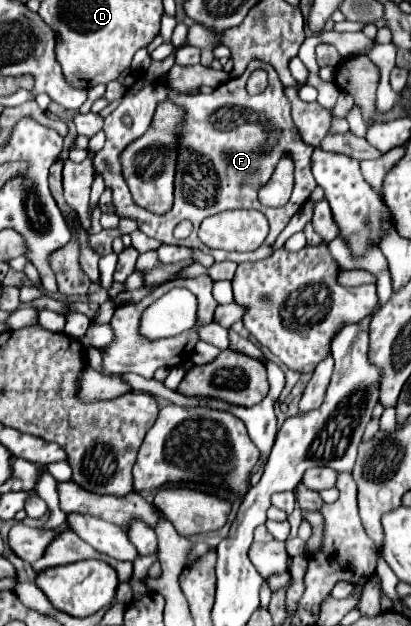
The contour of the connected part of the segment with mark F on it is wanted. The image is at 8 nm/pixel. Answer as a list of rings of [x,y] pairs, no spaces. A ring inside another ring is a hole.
[[[262,60],[250,62],[246,72],[240,78],[232,78],[232,80],[220,84],[212,94],[180,96],[180,94],[170,92],[166,84],[146,84],[144,90],[140,90],[136,96],[128,96],[116,108],[116,112],[112,112],[104,120],[104,132],[106,132],[106,144],[100,152],[96,152],[94,166],[104,176],[106,186],[112,188],[112,192],[114,192],[116,214],[120,218],[128,216],[128,218],[138,220],[140,230],[150,238],[158,238],[164,244],[182,244],[182,246],[190,246],[190,248],[200,248],[202,252],[212,254],[216,258],[216,262],[222,262],[222,260],[244,262],[244,260],[268,258],[272,254],[272,244],[278,238],[278,234],[286,228],[290,218],[304,206],[310,192],[316,188],[316,180],[310,170],[310,154],[314,152],[314,146],[310,146],[302,140],[296,124],[292,122],[290,100],[284,94],[284,86],[282,86],[276,70]],[[259,68],[268,70],[268,88],[258,96],[250,96],[246,92],[246,80],[254,70]],[[168,96],[176,104],[186,108],[186,126],[182,130],[182,142],[180,142],[182,146],[178,148],[174,206],[170,208],[168,214],[150,214],[150,210],[142,210],[138,204],[134,204],[130,192],[124,188],[118,154],[126,148],[126,144],[130,144],[132,140],[136,140],[138,136],[142,136],[146,132],[146,128],[152,122],[154,108],[158,106],[158,102],[166,100]],[[124,116],[132,118],[130,126],[124,124]],[[284,152],[290,152],[294,156],[296,192],[292,192],[292,198],[286,206],[266,208],[258,202],[258,190],[260,190],[260,186],[264,186],[270,180],[270,176],[276,168],[276,162],[280,160],[280,154],[284,154]],[[228,208],[260,210],[270,222],[270,234],[266,238],[266,246],[260,246],[256,252],[248,252],[246,256],[238,254],[238,252],[234,252],[234,256],[224,256],[224,252],[210,250],[208,246],[204,246],[196,236],[200,222],[208,216],[224,212]],[[182,220],[190,220],[194,224],[194,234],[186,240],[176,240],[172,236],[172,232],[174,232],[176,224]]]

